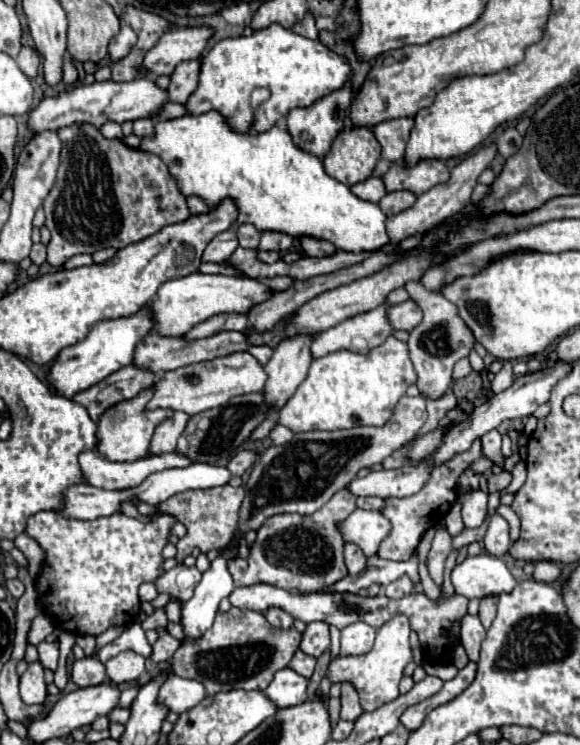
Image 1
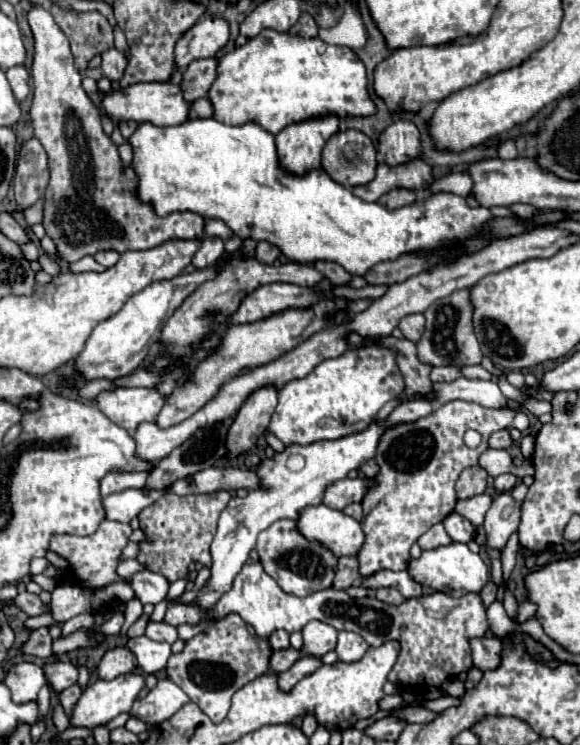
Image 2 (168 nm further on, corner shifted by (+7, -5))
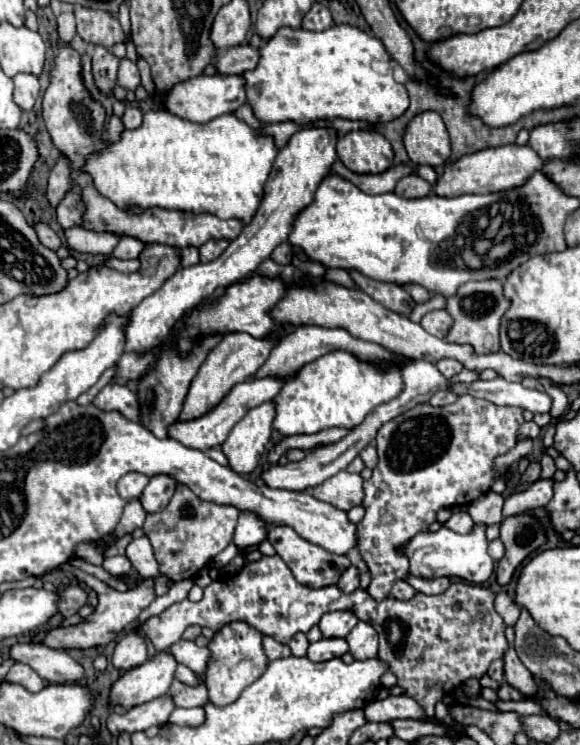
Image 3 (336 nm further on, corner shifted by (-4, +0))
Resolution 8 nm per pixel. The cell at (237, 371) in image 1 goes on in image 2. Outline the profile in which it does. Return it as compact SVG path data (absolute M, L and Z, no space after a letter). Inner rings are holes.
M115 388L101 392L95 406L121 428L135 432L141 422L153 422L165 402L155 388Z

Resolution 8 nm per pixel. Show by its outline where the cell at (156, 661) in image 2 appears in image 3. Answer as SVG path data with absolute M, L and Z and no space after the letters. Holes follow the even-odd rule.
M180 639L180 641L176 641L176 645L168 647L168 653L172 653L172 657L176 657L178 663L190 667L194 673L204 677L206 663L210 659L210 651L206 647L198 647L194 641Z

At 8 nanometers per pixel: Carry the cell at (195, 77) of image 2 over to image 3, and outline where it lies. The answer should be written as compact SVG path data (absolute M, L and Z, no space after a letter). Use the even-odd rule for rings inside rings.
M236 45L224 51L224 55L214 57L214 67L218 75L240 75L244 71L250 71L258 65L258 49L252 49L250 45Z

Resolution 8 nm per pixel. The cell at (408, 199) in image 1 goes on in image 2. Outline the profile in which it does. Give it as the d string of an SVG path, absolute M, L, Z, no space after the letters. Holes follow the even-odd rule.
M395 188L387 194L383 194L379 198L379 202L383 206L389 206L389 210L395 210L395 208L401 208L401 206L407 206L407 204L413 204L417 198L417 194L413 190L405 190L405 188Z

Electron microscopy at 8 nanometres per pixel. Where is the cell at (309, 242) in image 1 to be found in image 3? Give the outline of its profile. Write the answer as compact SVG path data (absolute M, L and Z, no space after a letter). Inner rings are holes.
M350 269L348 273L350 273L350 277L354 279L354 283L356 283L364 293L368 293L374 301L378 301L378 303L384 305L386 309L396 311L396 313L400 313L400 315L410 315L410 311L414 309L416 303L412 301L412 297L410 297L400 285L370 279L370 277L362 275L362 273L356 271L356 269Z

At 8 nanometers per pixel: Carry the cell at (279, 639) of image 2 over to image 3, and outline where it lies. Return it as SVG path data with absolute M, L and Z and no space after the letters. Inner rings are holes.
M296 633L296 635L290 639L290 643L288 643L288 647L290 647L290 651L292 651L294 657L304 657L308 645L310 645L310 643L308 643L308 639L306 639L304 633Z

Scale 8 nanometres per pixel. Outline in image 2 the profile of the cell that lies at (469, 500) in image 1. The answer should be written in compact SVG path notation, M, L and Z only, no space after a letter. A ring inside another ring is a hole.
M457 512L449 514L449 516L443 520L443 524L445 524L445 530L447 530L449 538L455 540L455 542L465 542L465 544L467 544L467 542L473 538L473 534L475 534L473 524L471 524L469 520L465 520L463 516L459 516Z

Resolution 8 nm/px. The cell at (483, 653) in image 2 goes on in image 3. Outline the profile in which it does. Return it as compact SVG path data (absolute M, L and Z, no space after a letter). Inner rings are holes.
M508 647L502 659L504 659L504 677L506 677L504 681L516 687L518 691L522 691L524 695L534 695L538 687L532 679L532 673L528 673L528 669L524 669L522 661L516 657L516 651Z

